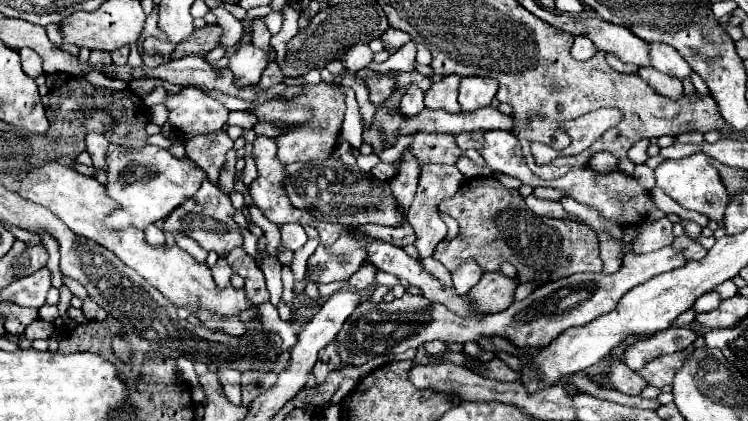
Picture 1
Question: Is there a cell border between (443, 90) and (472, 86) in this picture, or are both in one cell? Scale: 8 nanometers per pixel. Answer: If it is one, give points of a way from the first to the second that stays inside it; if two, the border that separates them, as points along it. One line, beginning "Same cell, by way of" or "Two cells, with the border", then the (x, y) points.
Two cells, with the border (461, 78), (458, 101), (462, 106), (463, 112)

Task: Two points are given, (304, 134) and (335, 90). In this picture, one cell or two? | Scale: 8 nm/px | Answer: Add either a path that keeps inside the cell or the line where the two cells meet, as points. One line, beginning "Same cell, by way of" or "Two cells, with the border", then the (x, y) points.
Same cell, by way of (322, 110)

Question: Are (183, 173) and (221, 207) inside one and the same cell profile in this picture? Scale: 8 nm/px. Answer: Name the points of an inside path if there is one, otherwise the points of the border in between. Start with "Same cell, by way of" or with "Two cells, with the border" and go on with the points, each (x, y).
Two cells, with the border (164, 220), (168, 218), (168, 215), (172, 214), (174, 209), (177, 209), (188, 199), (194, 197), (197, 190), (200, 190), (201, 182), (207, 180)

